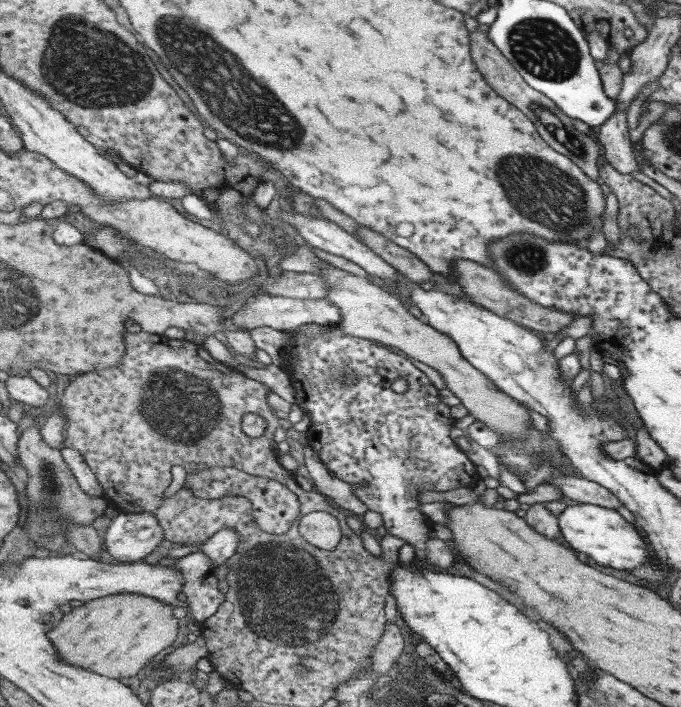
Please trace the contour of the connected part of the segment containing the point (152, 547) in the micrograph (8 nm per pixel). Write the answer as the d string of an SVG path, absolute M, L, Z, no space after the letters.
M152 512L120 513L105 534L113 559L133 563L153 554L164 539L164 528Z

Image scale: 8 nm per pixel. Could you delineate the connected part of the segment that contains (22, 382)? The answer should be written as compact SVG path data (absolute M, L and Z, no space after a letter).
M29 374L27 376L10 375L5 384L10 400L34 407L42 407L49 402L49 392Z

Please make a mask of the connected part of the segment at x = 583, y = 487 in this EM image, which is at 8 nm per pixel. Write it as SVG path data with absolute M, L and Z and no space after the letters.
M560 476L554 478L552 484L563 490L563 495L565 495L565 499L568 501L573 500L577 503L585 504L591 503L608 509L615 509L621 506L620 502L606 488L591 482L583 476Z

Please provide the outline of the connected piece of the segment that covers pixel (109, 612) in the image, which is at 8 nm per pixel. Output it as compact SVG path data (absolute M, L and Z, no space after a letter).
M137 592L104 596L85 601L73 609L48 632L48 636L67 665L92 670L109 678L131 678L179 636L179 620L173 616L173 607L163 600Z

